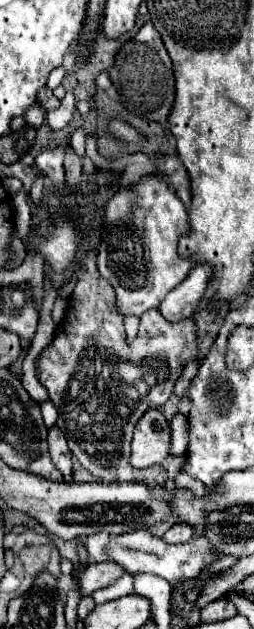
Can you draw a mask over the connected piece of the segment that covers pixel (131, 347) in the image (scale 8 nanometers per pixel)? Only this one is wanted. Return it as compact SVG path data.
M87 254L79 262L77 284L69 298L67 314L63 322L59 324L59 328L55 330L53 342L41 352L41 358L37 364L39 382L45 386L51 402L55 404L59 412L57 426L65 434L69 450L79 460L79 464L83 464L93 476L97 476L103 482L157 484L159 466L151 466L147 470L135 470L129 464L129 452L131 452L129 444L131 444L133 428L139 422L141 414L145 414L145 410L159 408L169 400L169 396L173 394L173 386L179 374L183 372L185 364L195 360L199 354L197 332L195 332L197 324L193 318L171 324L163 320L157 310L149 310L147 316L149 316L149 322L143 320L147 328L139 328L139 334L133 340L129 340L123 328L123 316L115 308L115 290L99 274L95 254Z

